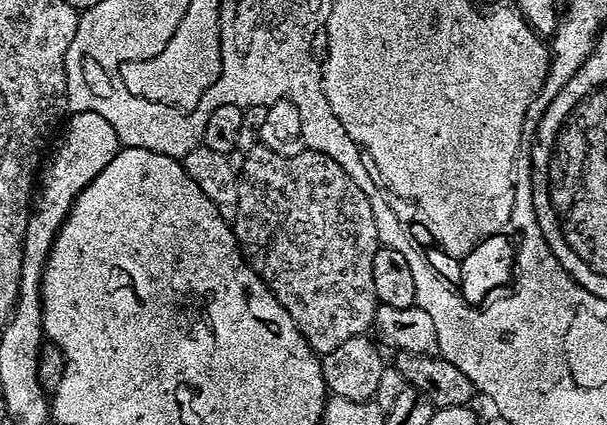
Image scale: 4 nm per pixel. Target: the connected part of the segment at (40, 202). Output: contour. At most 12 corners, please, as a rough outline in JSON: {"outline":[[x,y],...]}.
{"outline":[[99,112],[70,113],[40,173],[23,280],[40,279],[74,200],[123,149]]}

